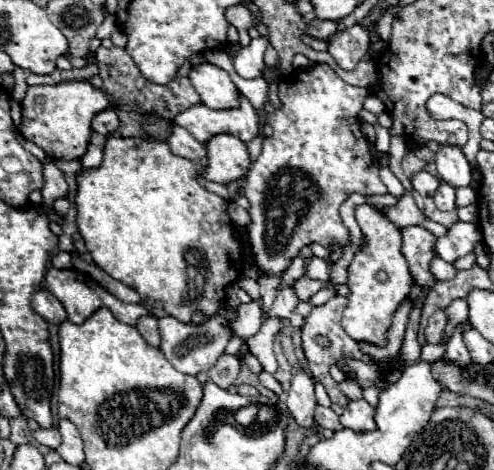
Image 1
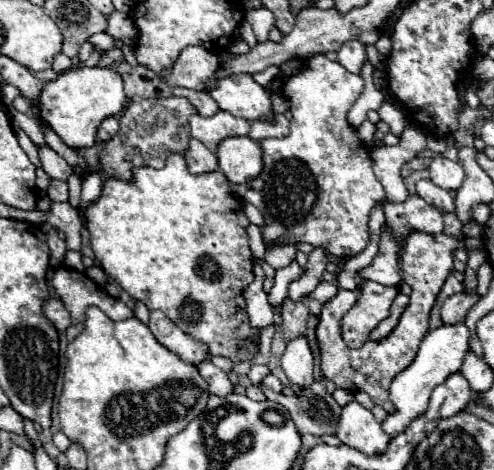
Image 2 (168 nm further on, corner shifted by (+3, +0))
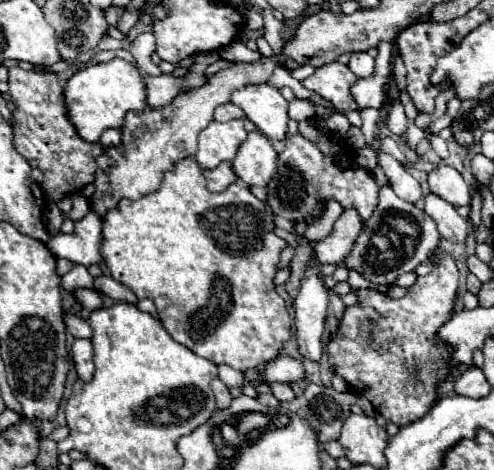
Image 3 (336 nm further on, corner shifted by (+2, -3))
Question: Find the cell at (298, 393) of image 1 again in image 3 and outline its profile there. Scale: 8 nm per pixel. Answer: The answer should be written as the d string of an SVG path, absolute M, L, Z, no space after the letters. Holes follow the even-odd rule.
M313 251L299 285L299 293L295 297L295 327L297 327L297 343L303 357L315 361L321 357L323 351L321 337L325 331L327 303L329 303L329 293L323 283L321 263L317 261Z

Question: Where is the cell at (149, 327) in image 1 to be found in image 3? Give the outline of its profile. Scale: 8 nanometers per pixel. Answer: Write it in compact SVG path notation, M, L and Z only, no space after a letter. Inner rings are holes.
M105 275L97 277L97 279L95 279L95 289L97 289L99 293L105 293L107 297L111 297L111 299L115 299L115 301L137 303L135 293L133 293L127 285L123 285L123 283L115 281L113 277L105 277Z

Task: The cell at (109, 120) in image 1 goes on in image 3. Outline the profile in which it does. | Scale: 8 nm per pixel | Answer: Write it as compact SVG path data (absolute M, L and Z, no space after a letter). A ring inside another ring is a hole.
M109 129L109 131L105 131L105 133L101 135L101 139L99 139L99 145L101 145L103 149L117 147L119 143L121 143L121 131L119 131L119 129Z

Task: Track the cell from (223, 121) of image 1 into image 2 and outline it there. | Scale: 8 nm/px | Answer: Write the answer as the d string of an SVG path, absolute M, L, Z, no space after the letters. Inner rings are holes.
M216 112L214 116L190 116L190 134L200 140L210 152L216 152L220 140L228 136L246 136L250 132L250 124L244 118L236 118L230 112Z

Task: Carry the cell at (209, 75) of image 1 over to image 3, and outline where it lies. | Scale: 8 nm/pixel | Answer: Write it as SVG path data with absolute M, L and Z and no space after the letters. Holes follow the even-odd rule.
M269 83L261 85L247 85L237 89L231 95L231 101L241 107L251 119L257 129L273 141L283 141L287 137L287 123L289 123L289 103L283 99L277 87Z

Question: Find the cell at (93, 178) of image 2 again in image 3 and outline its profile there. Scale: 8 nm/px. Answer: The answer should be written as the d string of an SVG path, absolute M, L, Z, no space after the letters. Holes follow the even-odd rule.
M89 211L87 217L83 217L81 221L75 223L75 231L73 235L67 237L53 237L47 247L49 251L59 259L69 259L71 263L79 263L79 265L93 265L93 263L101 263L101 247L103 243L103 235L101 235L101 219L97 217L97 213Z

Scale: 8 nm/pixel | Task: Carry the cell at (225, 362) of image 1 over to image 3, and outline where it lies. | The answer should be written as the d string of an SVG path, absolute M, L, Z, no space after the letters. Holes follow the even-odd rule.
M213 379L211 381L211 387L213 387L213 393L215 393L217 409L227 409L231 405L231 395L229 395L227 385L221 379Z

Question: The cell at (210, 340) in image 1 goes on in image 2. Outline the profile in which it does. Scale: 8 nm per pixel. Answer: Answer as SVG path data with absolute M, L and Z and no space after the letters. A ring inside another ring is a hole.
M154 310L150 312L150 322L148 322L148 328L152 330L154 338L164 346L168 348L170 352L174 352L180 360L184 360L186 364L192 364L192 366L198 366L202 360L210 358L210 352L208 352L208 346L196 338L192 338L190 334L182 332L176 324L172 324L172 320L160 312L160 310Z

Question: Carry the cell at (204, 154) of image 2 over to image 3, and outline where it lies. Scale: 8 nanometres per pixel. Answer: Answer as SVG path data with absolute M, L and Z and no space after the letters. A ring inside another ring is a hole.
M221 163L217 169L213 171L203 171L205 179L207 179L207 187L209 191L213 193L219 193L219 191L225 191L231 183L237 181L237 175L233 171L233 167L229 163Z

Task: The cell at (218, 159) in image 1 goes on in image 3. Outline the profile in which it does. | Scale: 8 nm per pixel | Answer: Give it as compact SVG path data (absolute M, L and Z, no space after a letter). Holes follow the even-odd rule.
M253 131L239 147L231 165L237 177L249 187L267 185L277 173L277 151L261 131Z

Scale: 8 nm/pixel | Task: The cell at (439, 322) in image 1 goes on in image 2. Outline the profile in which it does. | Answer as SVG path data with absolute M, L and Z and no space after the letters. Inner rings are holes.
M454 294L450 296L442 308L440 308L440 316L442 316L442 324L458 324L464 320L466 312L470 310L470 306L474 306L478 302L476 294Z

